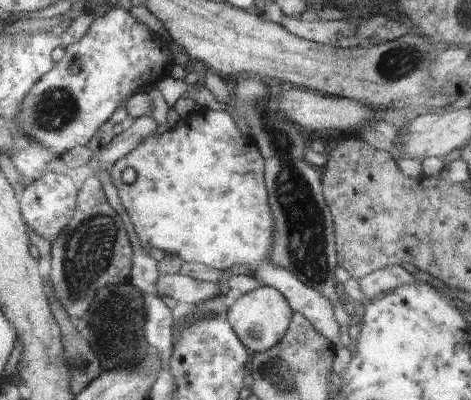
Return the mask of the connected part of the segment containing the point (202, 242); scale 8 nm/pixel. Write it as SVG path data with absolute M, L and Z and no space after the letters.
M201 107L200 110L192 113L187 118L181 120L177 127L166 131L163 135L155 138L154 135L149 136L145 141L142 141L134 150L131 150L126 156L119 158L111 167L111 177L114 184L117 186L118 194L132 224L134 230L139 236L140 244L147 250L146 246L152 246L158 250L163 250L164 253L172 253L180 256L185 262L200 262L212 268L220 270L227 270L234 268L234 266L246 265L251 268L253 272L251 277L256 279L262 286L274 287L284 298L288 301L290 308L294 313L300 313L310 324L323 336L326 337L332 344L338 345L340 343L340 327L335 317L335 302L320 291L308 286L305 282L299 281L293 274L290 274L286 269L274 266L269 261L269 254L272 250L273 234L274 234L274 217L270 210L268 202L267 190L265 189L265 176L264 176L264 161L262 155L259 153L257 143L246 134L242 134L234 120L232 119L231 112L224 109L220 110L209 109L208 107Z

